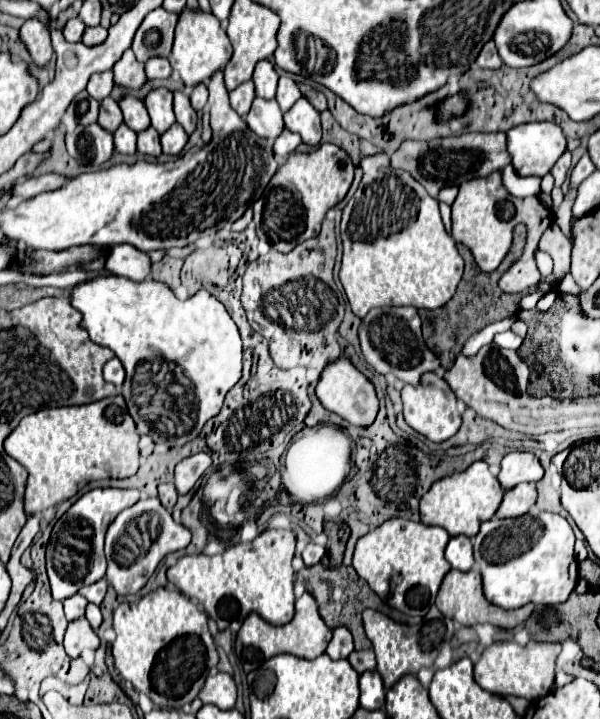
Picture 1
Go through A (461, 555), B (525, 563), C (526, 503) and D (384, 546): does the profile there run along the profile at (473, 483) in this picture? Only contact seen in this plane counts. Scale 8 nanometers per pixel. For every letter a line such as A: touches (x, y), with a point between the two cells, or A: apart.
A: touches (462, 534)
B: touches (481, 524)
C: touches (499, 504)
D: touches (438, 526)

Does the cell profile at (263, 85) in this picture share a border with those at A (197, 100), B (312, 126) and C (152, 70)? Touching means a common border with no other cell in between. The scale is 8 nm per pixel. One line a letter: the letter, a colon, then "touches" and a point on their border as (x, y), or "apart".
A: apart
B: apart
C: apart

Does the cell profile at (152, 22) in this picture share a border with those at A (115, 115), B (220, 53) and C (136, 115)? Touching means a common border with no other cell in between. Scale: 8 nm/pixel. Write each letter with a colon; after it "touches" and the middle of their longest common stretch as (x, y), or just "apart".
A: apart
B: touches (174, 34)
C: apart

